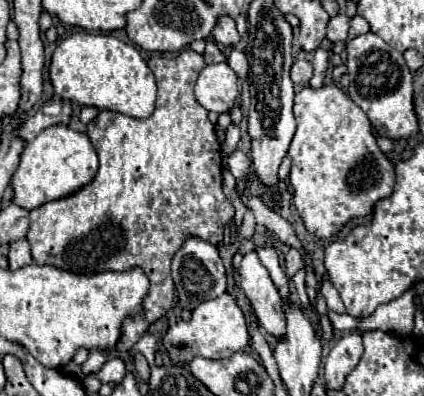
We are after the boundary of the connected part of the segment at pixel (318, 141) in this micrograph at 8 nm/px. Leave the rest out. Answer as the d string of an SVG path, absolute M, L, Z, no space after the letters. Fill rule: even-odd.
M329 83L319 89L303 87L295 95L293 111L295 111L297 131L287 151L287 155L291 157L289 183L293 185L295 207L307 231L325 241L335 237L351 219L373 213L375 205L393 193L395 167L379 149L369 117L349 99L349 95L337 83Z

